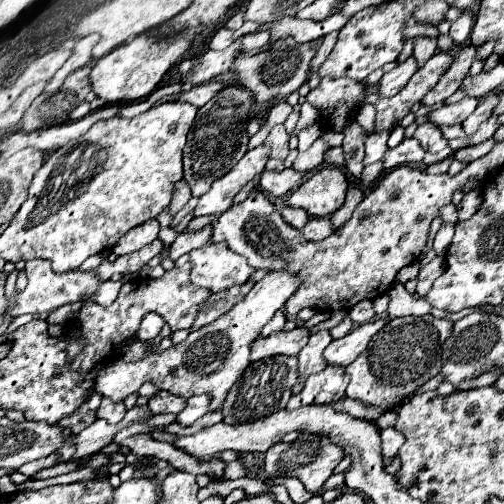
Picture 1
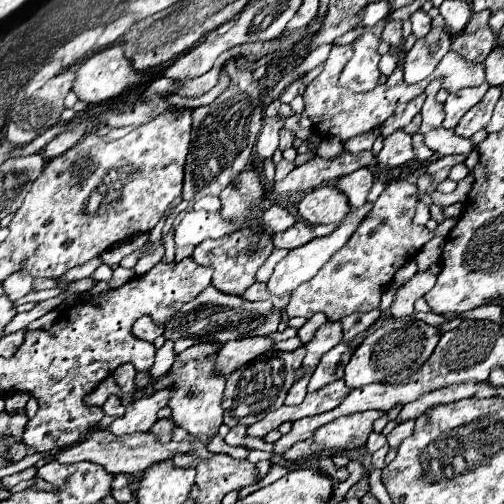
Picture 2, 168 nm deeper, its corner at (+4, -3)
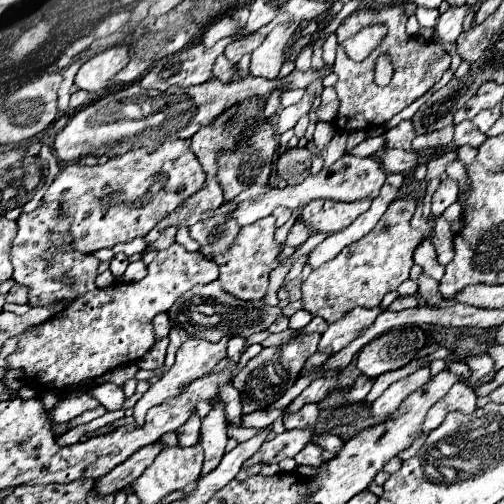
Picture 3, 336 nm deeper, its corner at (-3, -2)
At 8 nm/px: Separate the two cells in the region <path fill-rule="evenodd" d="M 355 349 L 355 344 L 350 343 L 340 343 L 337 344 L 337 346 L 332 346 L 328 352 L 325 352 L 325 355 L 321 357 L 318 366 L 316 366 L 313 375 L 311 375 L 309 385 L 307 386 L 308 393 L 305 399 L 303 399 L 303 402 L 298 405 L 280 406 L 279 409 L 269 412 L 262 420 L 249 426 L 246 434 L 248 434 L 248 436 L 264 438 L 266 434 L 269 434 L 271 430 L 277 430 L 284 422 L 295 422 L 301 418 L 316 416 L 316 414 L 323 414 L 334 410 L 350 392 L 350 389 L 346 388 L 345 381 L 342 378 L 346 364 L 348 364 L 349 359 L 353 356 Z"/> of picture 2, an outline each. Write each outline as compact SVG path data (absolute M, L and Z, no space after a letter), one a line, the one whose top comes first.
M340 343L325 352L309 379L307 391L314 392L331 382L342 379L346 364L353 356L355 349L355 344Z
M343 379L308 392L298 405L284 405L269 412L262 420L248 427L248 436L264 438L271 430L277 430L284 422L295 422L301 418L316 416L334 410L347 397L350 389Z

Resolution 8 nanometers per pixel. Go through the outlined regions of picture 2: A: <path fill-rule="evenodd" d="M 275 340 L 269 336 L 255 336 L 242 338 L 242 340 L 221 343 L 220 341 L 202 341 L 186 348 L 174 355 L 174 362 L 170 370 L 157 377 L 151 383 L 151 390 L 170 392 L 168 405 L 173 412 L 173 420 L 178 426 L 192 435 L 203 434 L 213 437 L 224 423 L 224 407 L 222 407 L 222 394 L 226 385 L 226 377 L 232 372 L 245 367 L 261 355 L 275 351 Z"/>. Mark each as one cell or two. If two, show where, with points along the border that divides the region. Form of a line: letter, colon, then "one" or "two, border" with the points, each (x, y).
A: two, border (223, 343), (216, 355), (215, 367), (226, 376)

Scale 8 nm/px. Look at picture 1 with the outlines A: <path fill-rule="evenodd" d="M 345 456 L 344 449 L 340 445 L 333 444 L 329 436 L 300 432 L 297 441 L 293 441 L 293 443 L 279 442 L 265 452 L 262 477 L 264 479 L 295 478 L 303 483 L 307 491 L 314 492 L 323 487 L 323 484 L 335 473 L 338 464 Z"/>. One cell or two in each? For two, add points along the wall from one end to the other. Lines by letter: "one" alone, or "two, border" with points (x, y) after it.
A: one

